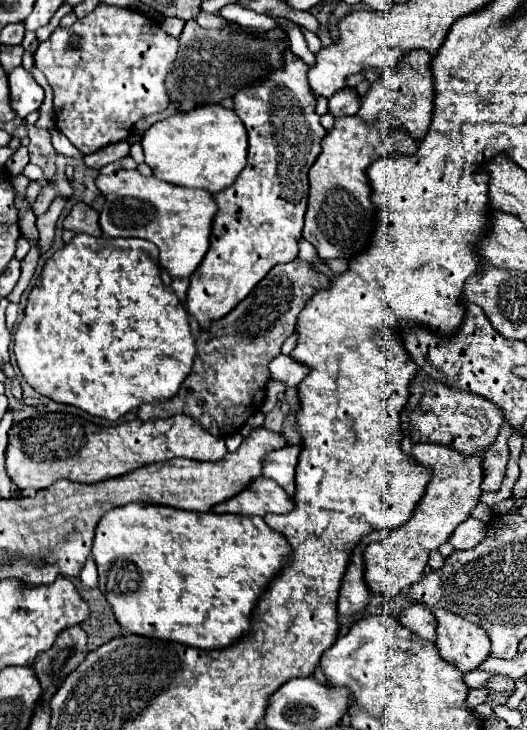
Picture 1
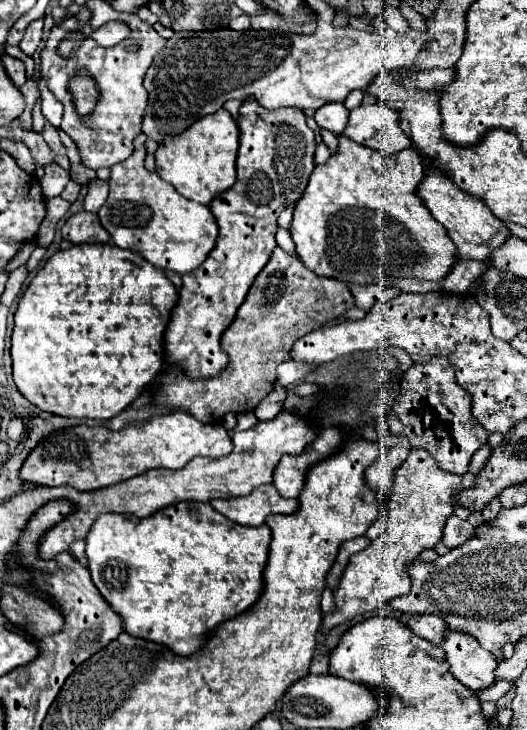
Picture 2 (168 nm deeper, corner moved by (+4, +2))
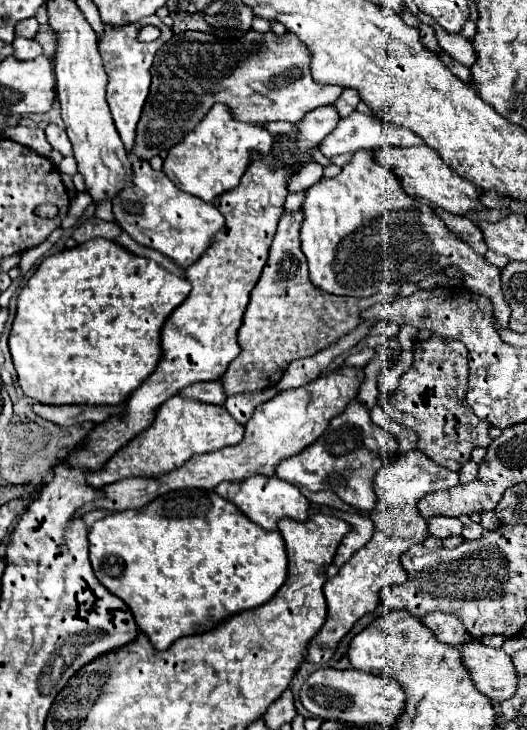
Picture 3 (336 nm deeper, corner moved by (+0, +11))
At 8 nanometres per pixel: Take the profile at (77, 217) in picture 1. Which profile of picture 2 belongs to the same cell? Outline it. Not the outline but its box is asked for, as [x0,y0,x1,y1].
[63,211,109,243]

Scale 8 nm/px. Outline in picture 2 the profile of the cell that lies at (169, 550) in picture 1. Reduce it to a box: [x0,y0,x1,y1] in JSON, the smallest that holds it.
[85,501,271,655]

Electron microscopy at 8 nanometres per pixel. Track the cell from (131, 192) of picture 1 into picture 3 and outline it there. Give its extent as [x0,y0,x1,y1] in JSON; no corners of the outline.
[113,160,225,272]

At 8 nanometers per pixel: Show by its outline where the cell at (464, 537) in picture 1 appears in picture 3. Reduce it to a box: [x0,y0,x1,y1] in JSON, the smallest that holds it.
[427,516,463,538]

